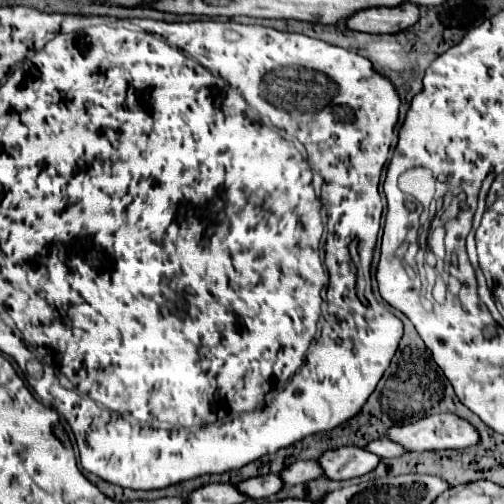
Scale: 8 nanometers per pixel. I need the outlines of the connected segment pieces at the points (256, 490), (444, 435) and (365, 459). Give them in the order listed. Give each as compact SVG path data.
M261 475L261 477L249 477L235 485L239 491L243 491L251 499L267 499L275 495L279 489L283 489L283 481L279 475Z
M453 413L431 415L401 427L389 427L385 437L399 443L405 451L461 449L479 441L475 427Z
M339 447L325 451L317 461L327 479L347 481L373 471L379 463L379 457L361 447Z

